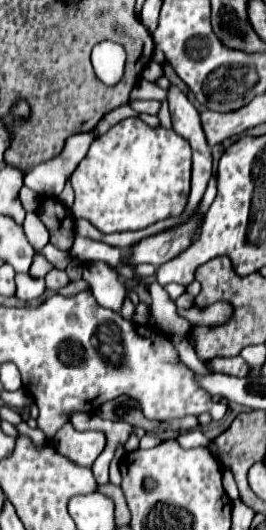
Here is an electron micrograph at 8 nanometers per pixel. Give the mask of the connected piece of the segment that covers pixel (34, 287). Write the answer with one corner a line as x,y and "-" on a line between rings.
28,273
16,275
16,297
22,301
32,301
42,297
44,293
44,279
36,279

